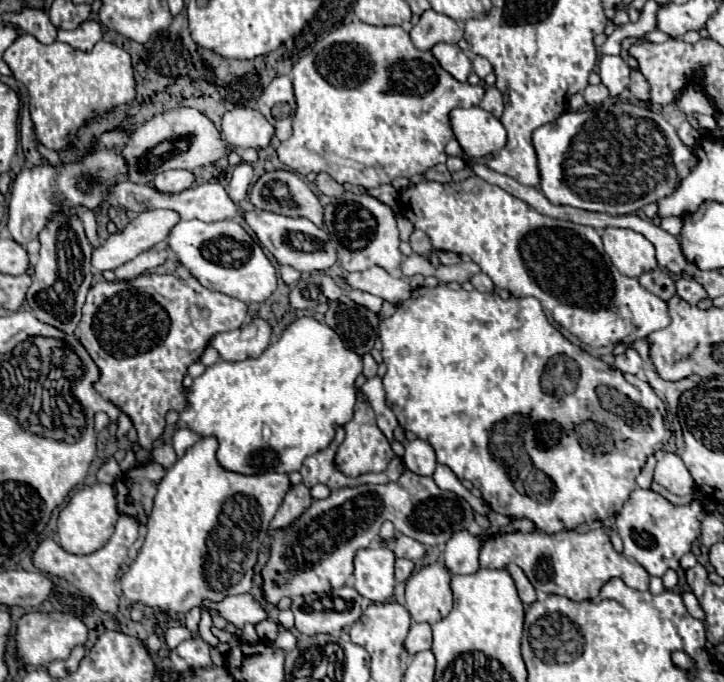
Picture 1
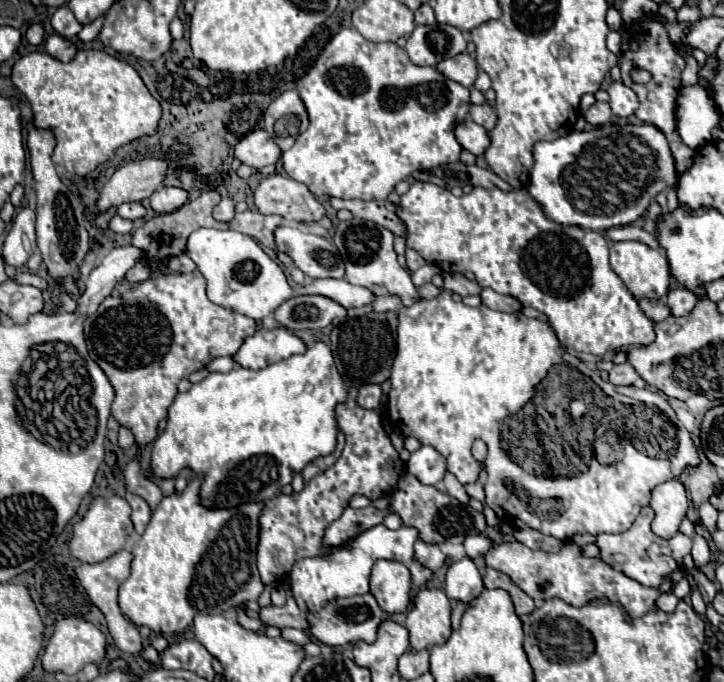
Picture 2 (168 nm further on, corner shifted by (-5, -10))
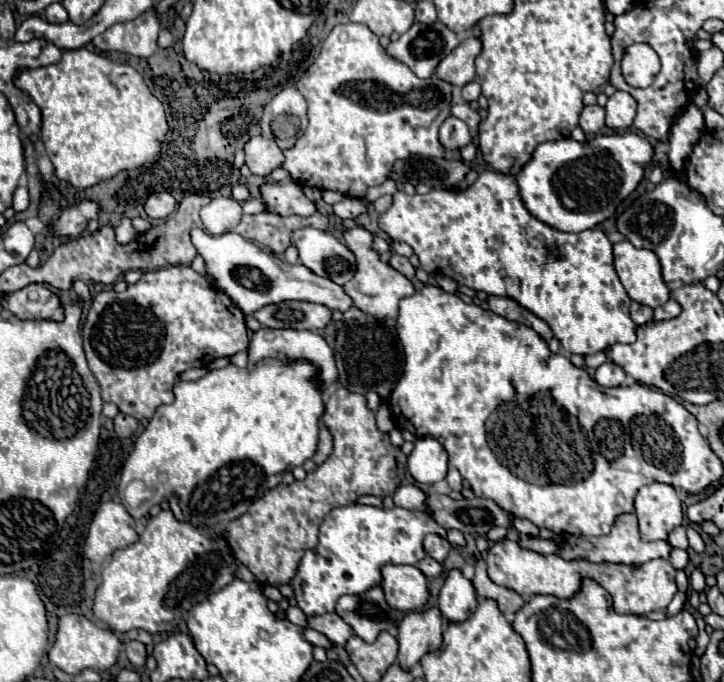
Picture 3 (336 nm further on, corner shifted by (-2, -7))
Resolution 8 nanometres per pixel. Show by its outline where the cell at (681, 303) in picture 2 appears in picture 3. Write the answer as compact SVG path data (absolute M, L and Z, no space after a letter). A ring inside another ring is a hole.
M671 297L665 305L661 305L661 307L655 309L655 319L657 319L657 321L659 321L659 319L673 319L673 317L677 317L681 311L683 311L681 305Z

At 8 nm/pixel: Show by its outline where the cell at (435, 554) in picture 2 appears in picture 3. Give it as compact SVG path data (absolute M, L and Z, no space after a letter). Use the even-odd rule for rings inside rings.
M427 535L425 541L423 541L423 547L425 547L425 553L429 557L433 557L435 561L439 561L439 563L445 561L445 557L447 557L447 553L451 549L449 541L447 539L441 539L439 535Z

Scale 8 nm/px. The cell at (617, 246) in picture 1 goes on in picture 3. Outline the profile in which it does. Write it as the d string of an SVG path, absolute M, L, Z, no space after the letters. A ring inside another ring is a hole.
M629 241L613 245L615 271L627 295L643 305L659 307L669 299L669 289L661 277L661 265L651 249L637 249Z

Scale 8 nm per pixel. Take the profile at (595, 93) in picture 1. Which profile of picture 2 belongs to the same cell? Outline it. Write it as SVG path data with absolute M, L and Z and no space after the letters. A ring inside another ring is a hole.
M596 102L594 106L590 106L584 112L584 118L592 126L602 126L602 124L606 124L612 118L612 110L610 110L608 102Z

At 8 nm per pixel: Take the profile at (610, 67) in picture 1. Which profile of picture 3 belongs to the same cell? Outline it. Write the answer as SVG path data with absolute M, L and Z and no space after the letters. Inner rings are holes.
M615 91L605 105L605 111L607 111L605 123L613 129L627 129L633 123L635 109L637 109L637 103L629 93Z

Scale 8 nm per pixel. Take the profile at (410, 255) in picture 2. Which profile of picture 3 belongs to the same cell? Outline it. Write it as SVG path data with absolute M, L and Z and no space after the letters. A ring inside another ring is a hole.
M393 253L393 257L391 257L389 263L391 263L399 273L403 273L407 279L413 279L413 277L415 277L415 267L411 265L411 261L409 261L407 257Z

